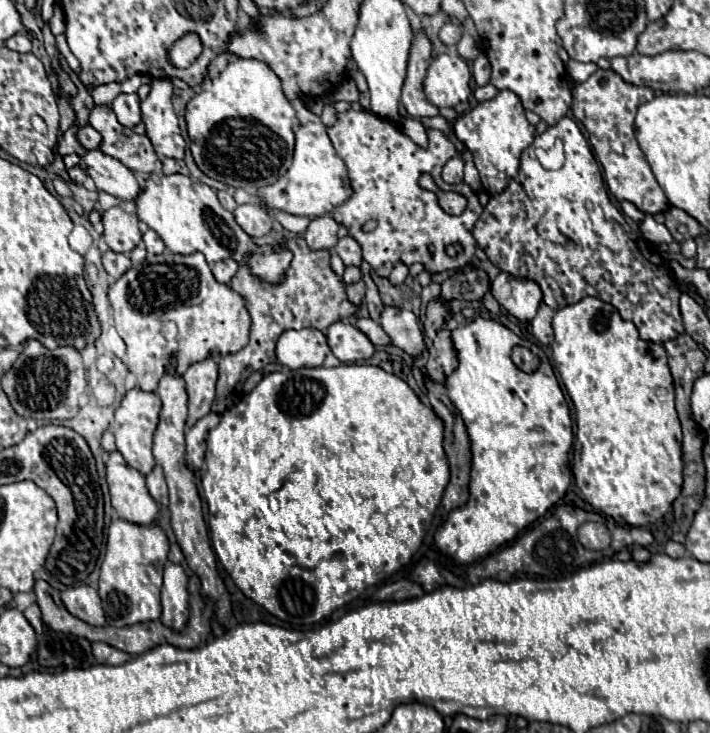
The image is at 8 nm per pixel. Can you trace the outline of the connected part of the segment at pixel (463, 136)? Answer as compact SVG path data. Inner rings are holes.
M499 91L499 95L491 101L483 101L473 107L469 113L457 117L455 135L473 155L473 163L481 175L483 187L495 195L501 193L519 171L521 153L533 143L535 127L525 119L525 109L519 97L511 91Z

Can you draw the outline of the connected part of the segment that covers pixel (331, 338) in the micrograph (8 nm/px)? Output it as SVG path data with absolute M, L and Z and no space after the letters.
M337 321L327 329L327 341L333 355L343 363L367 361L375 353L375 345L351 323Z

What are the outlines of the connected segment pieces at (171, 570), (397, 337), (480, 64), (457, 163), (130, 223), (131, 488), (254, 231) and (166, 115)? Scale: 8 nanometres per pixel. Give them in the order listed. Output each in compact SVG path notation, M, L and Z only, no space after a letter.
M167 563L163 573L163 589L161 589L163 615L161 621L175 631L181 631L187 623L189 607L187 607L187 575L181 565Z
M387 305L381 311L379 323L395 347L407 351L409 355L419 355L423 351L423 333L411 311Z
M481 53L475 61L473 61L473 79L477 85L487 85L489 83L489 73L491 73L491 65L487 61L487 57Z
M461 157L449 159L443 167L443 173L441 173L443 181L445 183L461 183L463 181L463 167L465 167L465 163Z
M111 207L103 213L103 239L117 253L131 253L141 243L139 219L121 207Z
M119 451L107 457L107 483L113 509L123 521L135 525L151 525L153 521L159 521L159 505L145 489L145 475L125 465Z
M239 205L233 215L249 237L265 237L273 227L273 217L261 205Z
M153 79L151 93L141 101L141 117L147 137L157 155L183 159L185 141L181 137L179 119L173 109L173 85L169 79Z

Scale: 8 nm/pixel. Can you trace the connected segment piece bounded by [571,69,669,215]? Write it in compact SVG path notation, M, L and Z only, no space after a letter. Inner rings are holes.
M597 69L585 83L579 83L573 89L571 105L575 119L579 119L589 133L595 157L599 157L599 163L603 165L605 183L609 191L617 197L617 201L631 201L633 205L637 205L639 211L649 215L663 213L669 209L669 201L659 183L655 181L651 167L635 139L637 105L643 105L653 97L655 93L649 87L629 85L615 71Z

